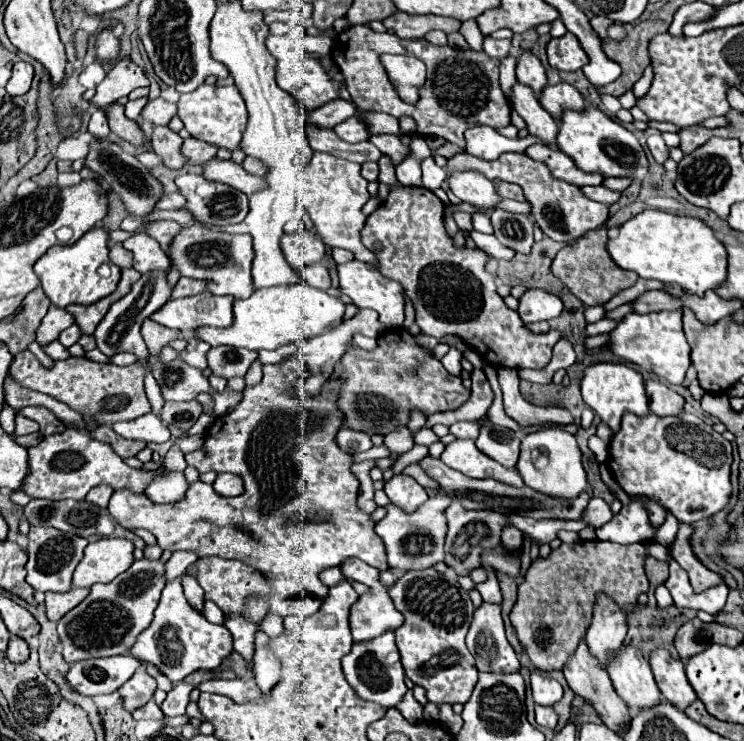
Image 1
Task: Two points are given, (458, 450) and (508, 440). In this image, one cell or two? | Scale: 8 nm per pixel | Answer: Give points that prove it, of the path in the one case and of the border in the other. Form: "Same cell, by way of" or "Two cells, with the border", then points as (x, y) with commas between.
Two cells, with the border (475, 440), (476, 446), (485, 455), (494, 459), (503, 467), (509, 469), (516, 468)

